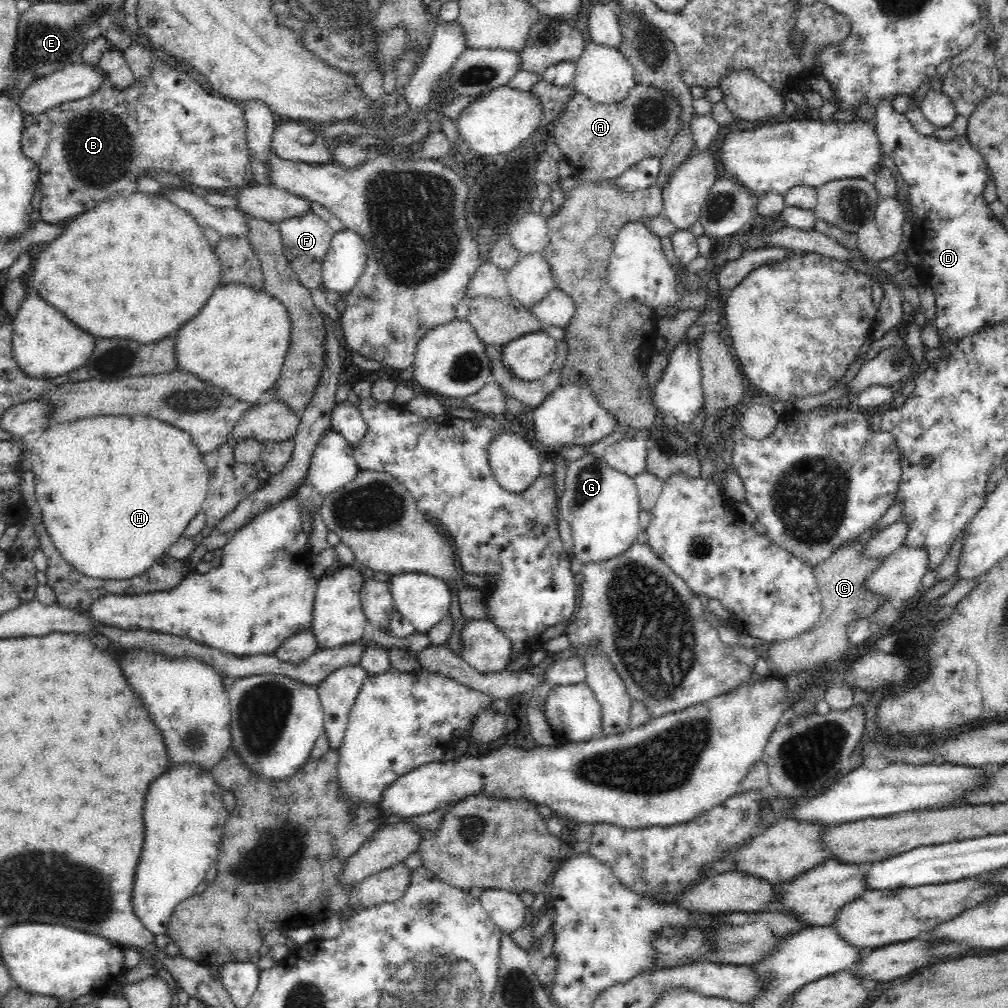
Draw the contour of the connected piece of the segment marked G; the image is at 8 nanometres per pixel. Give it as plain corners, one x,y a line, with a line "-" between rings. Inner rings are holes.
585,456
570,462
563,495
559,498
559,517
568,521
572,536
572,555
584,562
604,562
624,554
637,542
640,505
633,478
614,470
604,458

